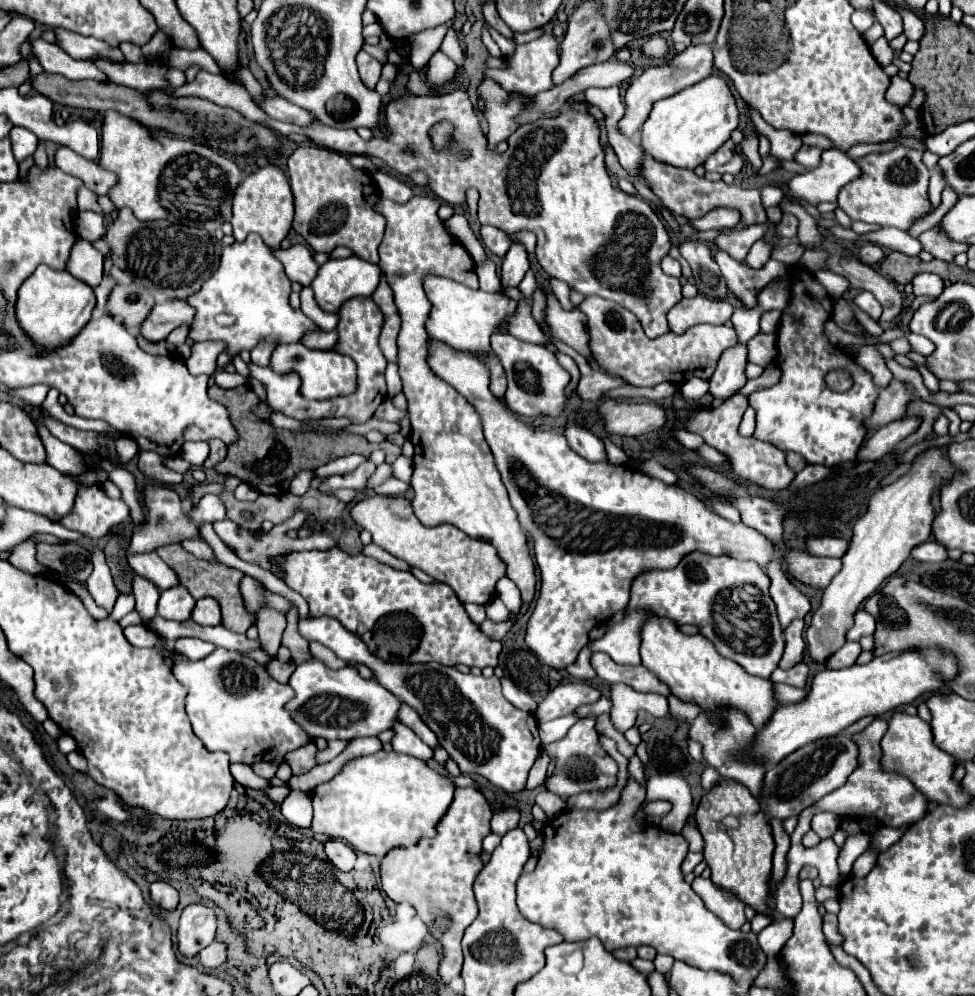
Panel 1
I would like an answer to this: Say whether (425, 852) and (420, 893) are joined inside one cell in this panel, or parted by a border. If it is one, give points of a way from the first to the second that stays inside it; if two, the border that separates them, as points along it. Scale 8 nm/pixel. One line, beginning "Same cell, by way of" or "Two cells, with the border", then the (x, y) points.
Same cell, by way of (423, 872)

